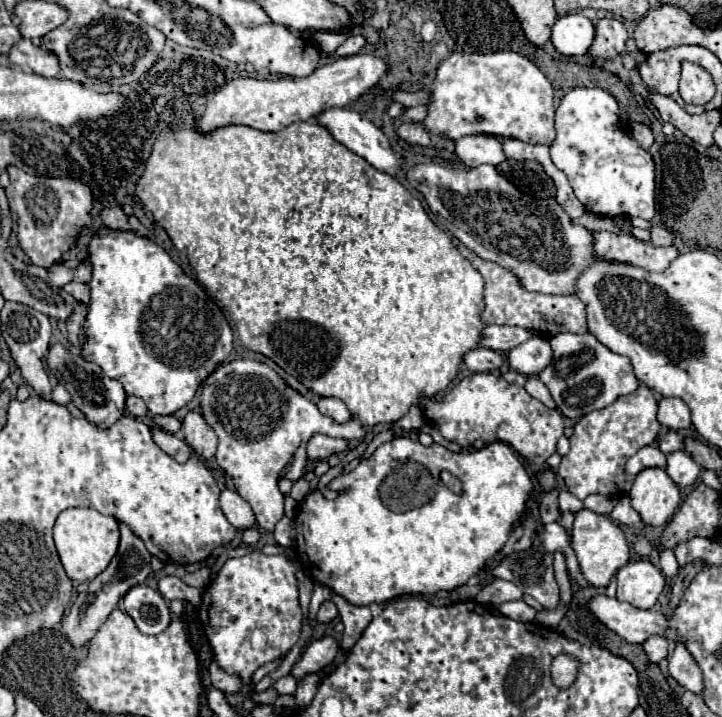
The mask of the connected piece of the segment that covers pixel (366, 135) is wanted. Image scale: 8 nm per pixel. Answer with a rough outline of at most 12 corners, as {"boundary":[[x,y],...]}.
{"boundary":[[331,108],[319,124],[377,170],[397,176],[405,158],[373,122]]}

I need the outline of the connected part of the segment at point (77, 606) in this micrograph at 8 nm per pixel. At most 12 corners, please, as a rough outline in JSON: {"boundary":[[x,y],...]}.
{"boundary":[[119,522],[111,564],[79,592],[61,632],[89,646],[117,602],[151,574],[151,554]]}

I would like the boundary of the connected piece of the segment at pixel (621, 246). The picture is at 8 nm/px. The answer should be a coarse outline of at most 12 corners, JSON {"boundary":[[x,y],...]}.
{"boundary":[[593,232],[593,254],[661,272],[677,248],[657,248],[633,234]]}

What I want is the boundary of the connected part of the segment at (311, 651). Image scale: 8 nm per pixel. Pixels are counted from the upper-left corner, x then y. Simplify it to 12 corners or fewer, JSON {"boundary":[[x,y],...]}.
{"boundary":[[335,636],[313,640],[291,674],[305,674],[329,666],[339,652]]}

